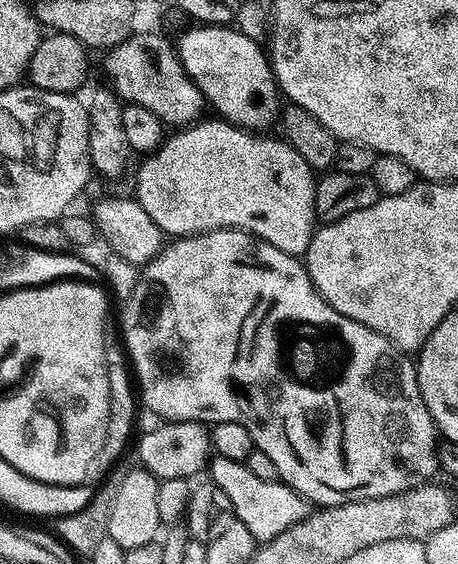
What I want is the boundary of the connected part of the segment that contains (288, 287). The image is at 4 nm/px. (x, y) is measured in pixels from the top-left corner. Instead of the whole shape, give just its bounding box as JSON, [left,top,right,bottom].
[123,228,440,505]

